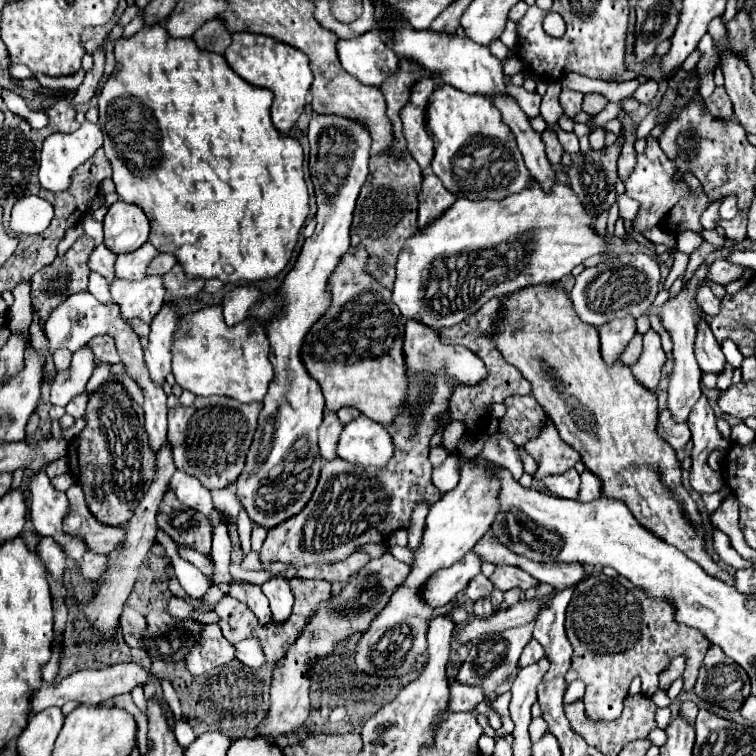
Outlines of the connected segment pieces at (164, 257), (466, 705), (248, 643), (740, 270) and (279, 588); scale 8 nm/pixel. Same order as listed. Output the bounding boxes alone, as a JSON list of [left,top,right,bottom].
[[146,254,176,276],[449,681,484,712],[234,638,266,670],[710,258,746,284],[262,576,294,624]]

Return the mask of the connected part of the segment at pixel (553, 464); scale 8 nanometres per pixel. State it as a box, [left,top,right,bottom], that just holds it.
[524,416,580,480]

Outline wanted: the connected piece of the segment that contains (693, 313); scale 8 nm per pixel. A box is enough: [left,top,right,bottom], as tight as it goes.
[658,264,710,422]

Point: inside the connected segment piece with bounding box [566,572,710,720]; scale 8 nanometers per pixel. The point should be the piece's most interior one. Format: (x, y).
(617, 631)

